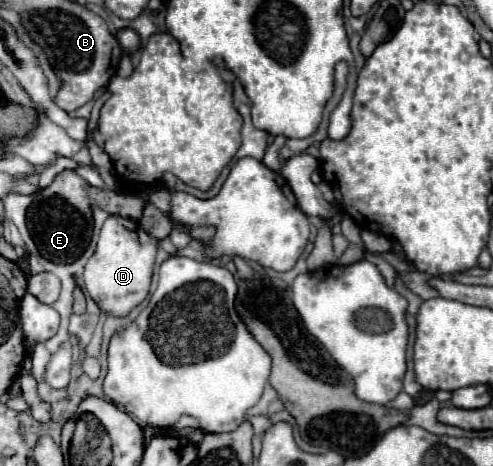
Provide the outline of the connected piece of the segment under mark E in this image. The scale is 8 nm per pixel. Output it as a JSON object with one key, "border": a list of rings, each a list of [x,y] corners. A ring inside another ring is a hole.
{"border":[[[62,171],[28,207],[28,229],[40,255],[54,263],[76,261],[90,243],[92,235],[92,197],[90,185],[76,171]]]}

